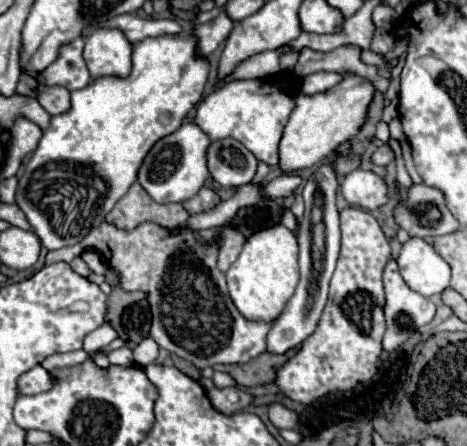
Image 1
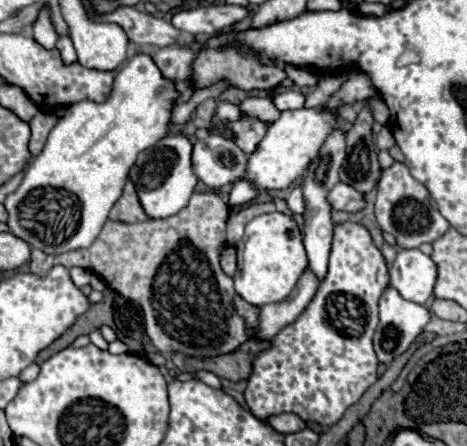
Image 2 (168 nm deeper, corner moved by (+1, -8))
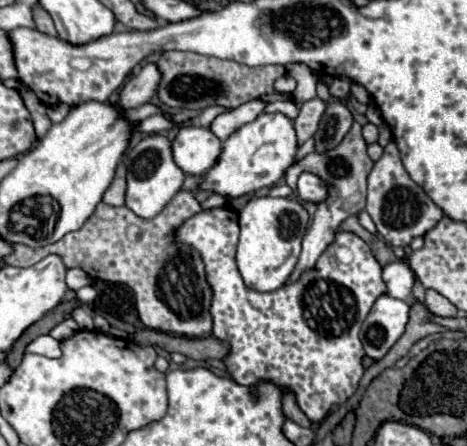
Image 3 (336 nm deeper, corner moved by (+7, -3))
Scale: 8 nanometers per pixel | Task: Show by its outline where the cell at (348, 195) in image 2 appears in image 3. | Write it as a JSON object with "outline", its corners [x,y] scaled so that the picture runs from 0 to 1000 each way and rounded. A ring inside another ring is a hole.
{"outline":[[[647,388],[638,397],[634,424],[638,424],[638,446],[668,455],[685,455],[685,446],[702,437],[702,419],[694,419],[694,410],[685,410],[685,401],[677,401],[677,392],[668,388]]]}

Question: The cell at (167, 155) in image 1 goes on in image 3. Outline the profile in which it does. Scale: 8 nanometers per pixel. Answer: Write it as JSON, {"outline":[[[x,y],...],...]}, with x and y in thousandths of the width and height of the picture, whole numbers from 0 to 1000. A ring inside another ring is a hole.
{"outline":[[[317,303],[266,357],[274,374],[274,424],[270,424],[266,460],[304,491],[334,487],[390,419],[394,383],[373,365],[364,330],[368,330],[368,316],[360,307]]]}

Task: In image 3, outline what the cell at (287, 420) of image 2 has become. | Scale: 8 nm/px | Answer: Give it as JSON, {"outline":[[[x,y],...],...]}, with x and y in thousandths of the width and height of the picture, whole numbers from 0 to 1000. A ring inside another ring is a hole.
{"outline":[[[617,877],[617,881],[608,886],[608,930],[612,930],[621,944],[630,944],[630,948],[638,948],[638,953],[647,953],[647,957],[664,957],[664,953],[668,953],[668,948],[660,944],[660,935],[647,926],[647,917],[638,913],[634,890],[630,890],[625,877]]]}

